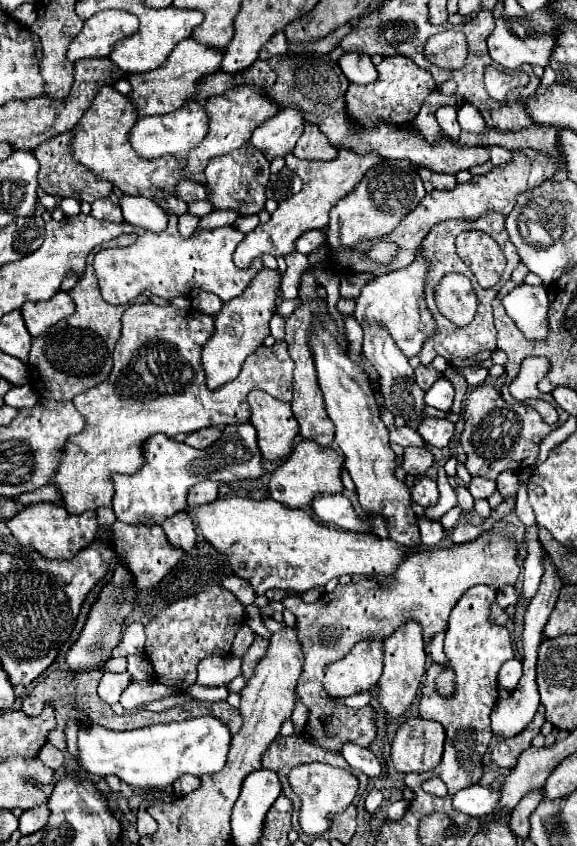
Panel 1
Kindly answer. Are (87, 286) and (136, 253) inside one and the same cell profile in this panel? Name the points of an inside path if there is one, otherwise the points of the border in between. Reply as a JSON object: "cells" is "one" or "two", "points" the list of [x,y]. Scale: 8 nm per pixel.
{"cells":"two","points":[[104,299],[102,297],[101,291],[99,290],[96,273],[94,273],[94,259]]}

